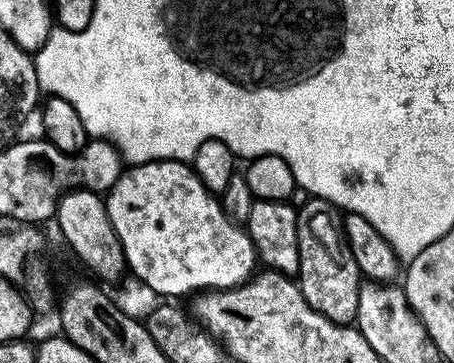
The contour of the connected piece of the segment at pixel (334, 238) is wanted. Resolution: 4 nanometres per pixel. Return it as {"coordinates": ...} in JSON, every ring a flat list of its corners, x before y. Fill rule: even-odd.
{"coordinates":[[311,198,308,205,298,211,298,274,296,282,304,293,304,301,312,305,316,313,328,317,328,321,350,325,358,318,358,289,360,286,360,272,356,261,350,252,339,224,329,215,327,204,321,199]]}

